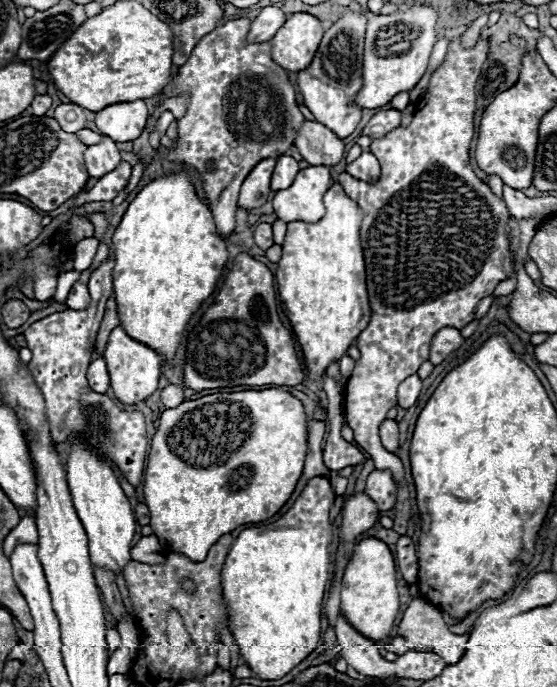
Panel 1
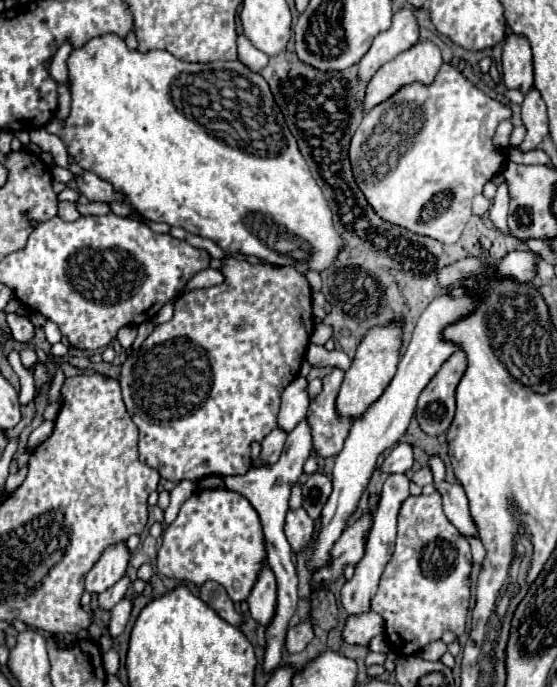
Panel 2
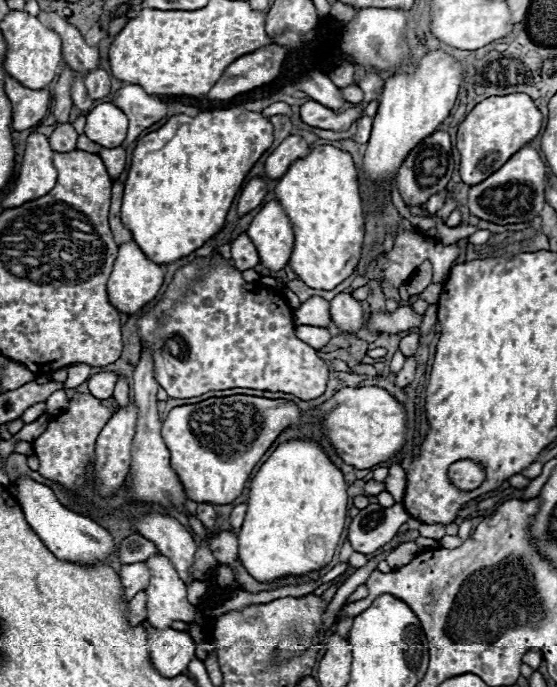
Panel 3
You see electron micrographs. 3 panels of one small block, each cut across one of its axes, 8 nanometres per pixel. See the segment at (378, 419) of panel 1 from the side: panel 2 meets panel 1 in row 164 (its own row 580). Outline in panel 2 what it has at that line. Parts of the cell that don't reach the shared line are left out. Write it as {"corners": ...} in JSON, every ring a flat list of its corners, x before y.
{"corners":[[434,492,430,496,424,494,408,496,402,502,398,514,396,550,382,574,376,596,370,600,370,610,378,612,384,618,384,632,388,638,388,646,394,654,398,656,420,654,420,650,426,644,440,640,442,634,448,630,458,636,464,634,470,602,470,570,472,570,470,544,444,516,440,492]]}

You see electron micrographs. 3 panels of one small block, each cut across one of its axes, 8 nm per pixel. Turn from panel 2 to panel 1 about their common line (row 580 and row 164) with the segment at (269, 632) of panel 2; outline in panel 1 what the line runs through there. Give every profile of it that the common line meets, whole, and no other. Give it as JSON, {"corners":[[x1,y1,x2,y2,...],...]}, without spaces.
{"corners":[[280,156,272,174,272,190,276,192,280,188,288,188,298,172,300,172,298,162,292,156]]}

